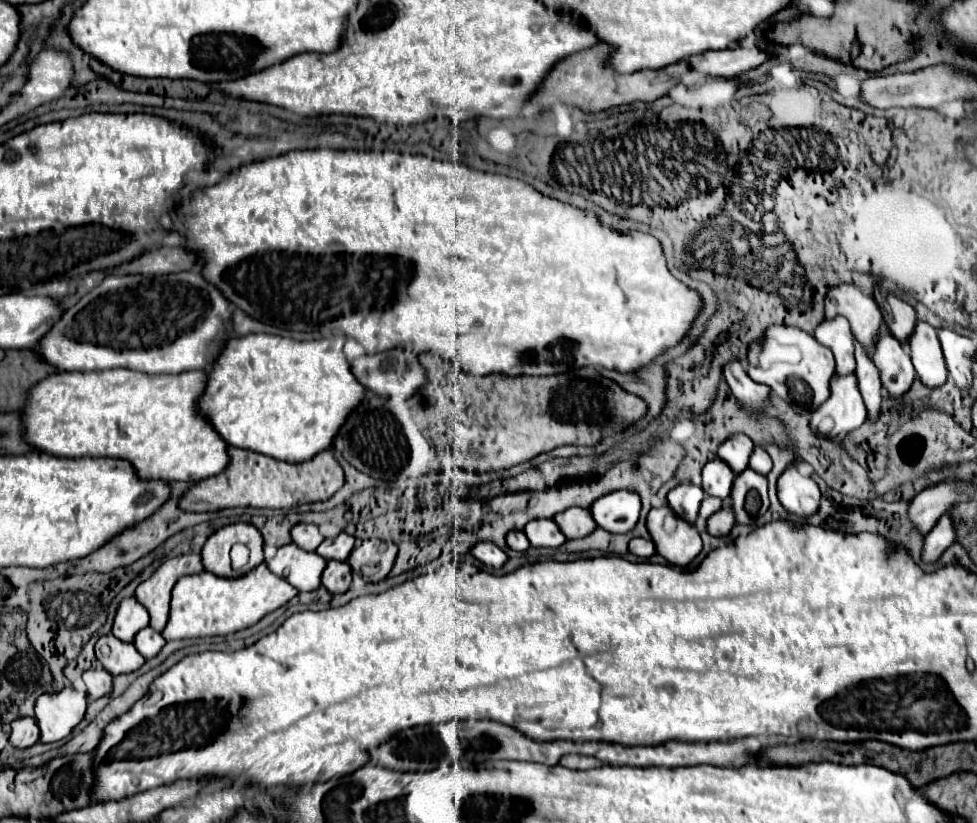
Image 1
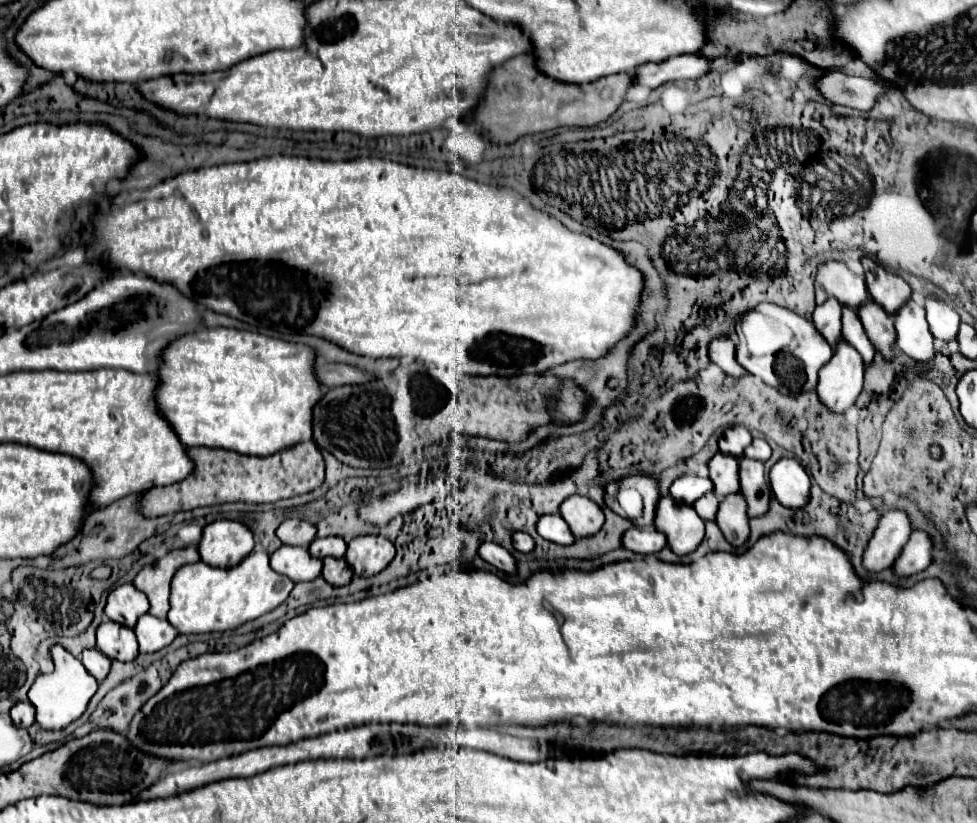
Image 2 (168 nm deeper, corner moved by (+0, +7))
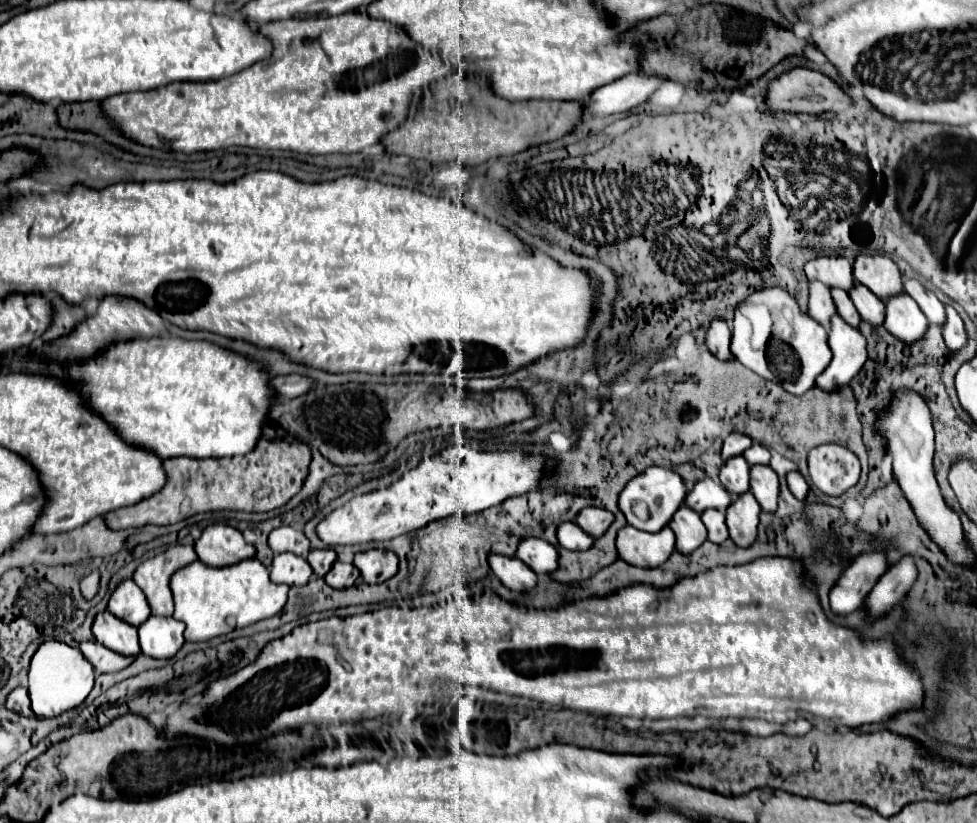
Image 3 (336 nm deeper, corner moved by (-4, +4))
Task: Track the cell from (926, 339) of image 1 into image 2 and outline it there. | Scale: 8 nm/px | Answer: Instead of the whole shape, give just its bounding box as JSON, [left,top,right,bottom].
[892,300,934,360]

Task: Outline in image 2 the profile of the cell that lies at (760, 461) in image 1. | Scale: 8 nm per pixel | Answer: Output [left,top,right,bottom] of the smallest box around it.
[744,438,770,456]

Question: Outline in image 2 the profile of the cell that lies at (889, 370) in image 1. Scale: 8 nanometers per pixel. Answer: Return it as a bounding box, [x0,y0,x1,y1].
[856,298,894,360]

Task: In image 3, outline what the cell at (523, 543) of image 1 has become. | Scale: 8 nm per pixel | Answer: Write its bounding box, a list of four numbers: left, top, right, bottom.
[518,539,558,573]

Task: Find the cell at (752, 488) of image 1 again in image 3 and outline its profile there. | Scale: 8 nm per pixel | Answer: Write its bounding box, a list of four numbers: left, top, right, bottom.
[750,465,780,513]

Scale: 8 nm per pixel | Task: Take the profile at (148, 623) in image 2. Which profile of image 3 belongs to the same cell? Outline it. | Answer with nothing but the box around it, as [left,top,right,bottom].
[138,615,184,659]

